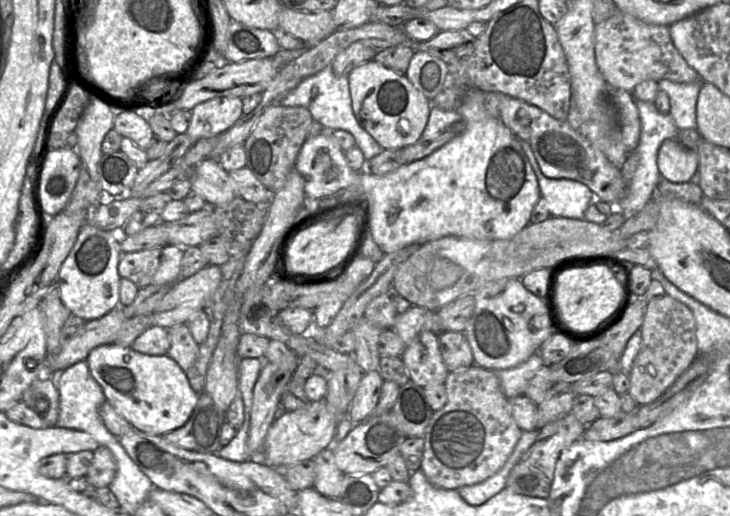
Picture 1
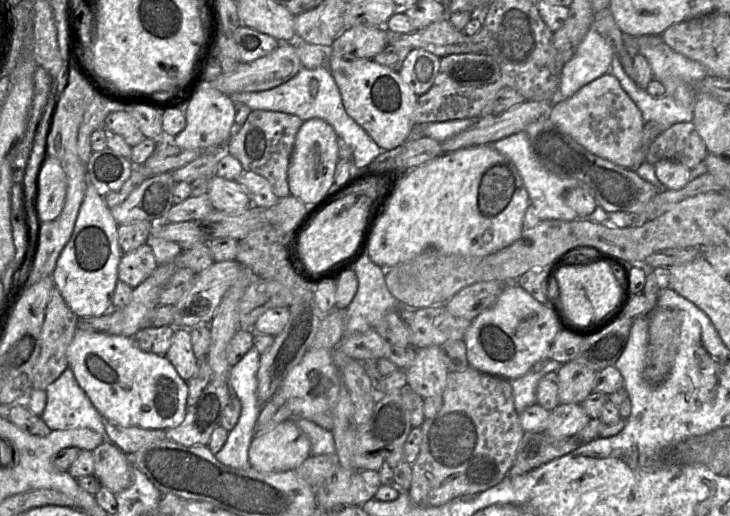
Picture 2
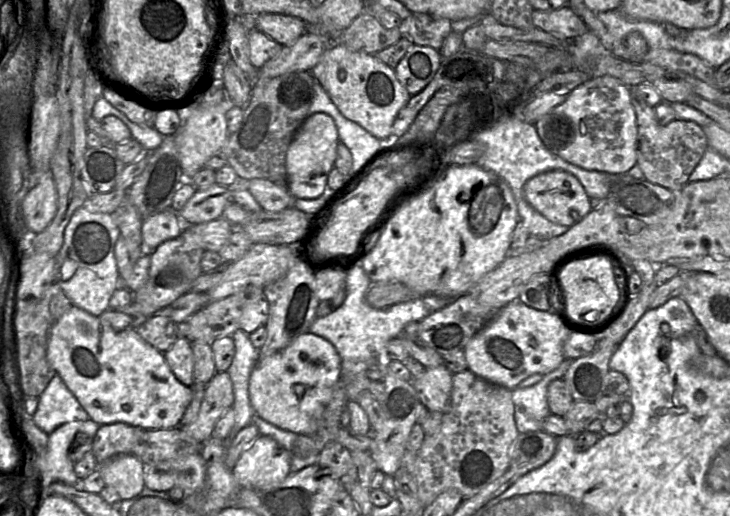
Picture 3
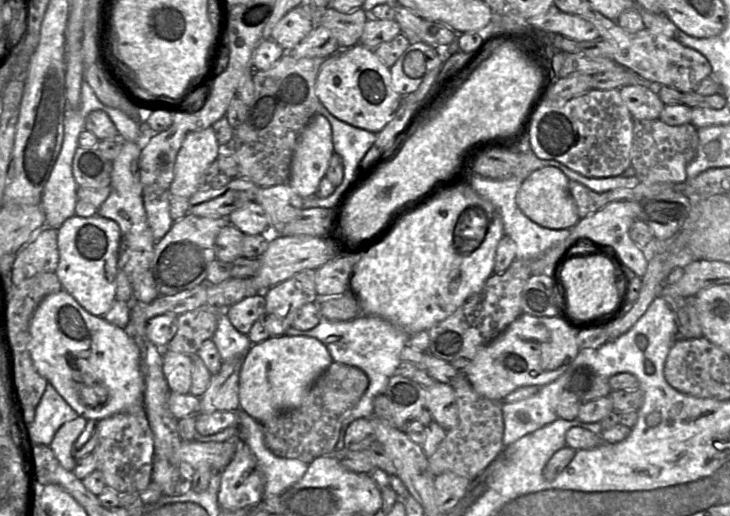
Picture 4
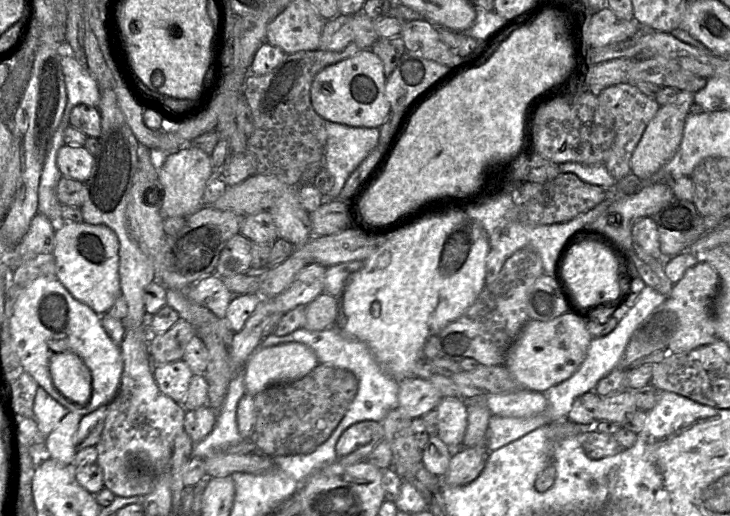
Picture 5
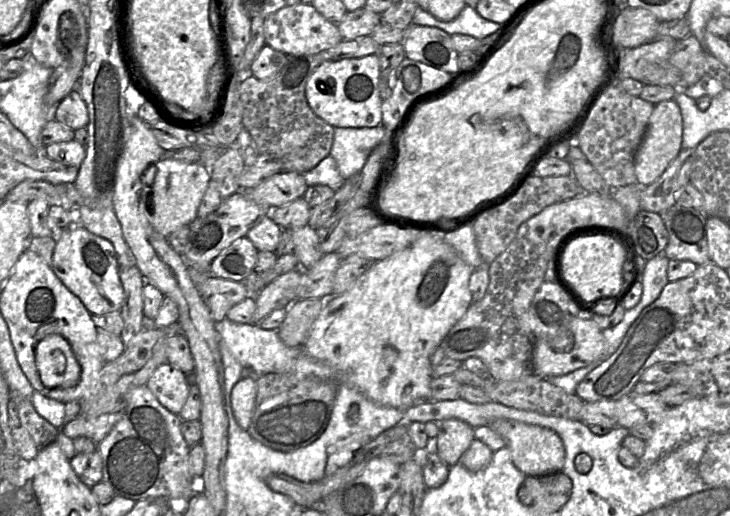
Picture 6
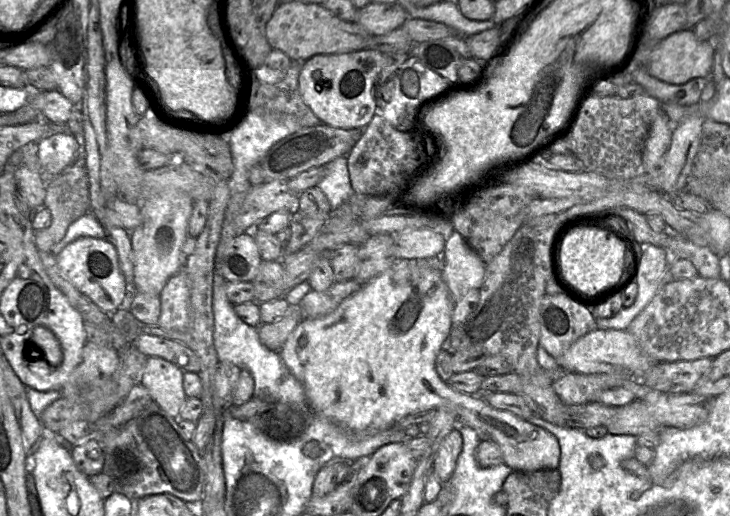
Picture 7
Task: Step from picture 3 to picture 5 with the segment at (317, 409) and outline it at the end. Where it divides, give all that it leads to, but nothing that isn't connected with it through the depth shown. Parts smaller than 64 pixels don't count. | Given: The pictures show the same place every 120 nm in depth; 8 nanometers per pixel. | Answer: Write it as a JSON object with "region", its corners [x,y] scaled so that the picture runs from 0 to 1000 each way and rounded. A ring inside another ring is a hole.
{"region":[[[410,663],[353,672],[338,698],[334,719],[336,760],[348,769],[366,750],[410,736],[437,707],[429,678]]]}

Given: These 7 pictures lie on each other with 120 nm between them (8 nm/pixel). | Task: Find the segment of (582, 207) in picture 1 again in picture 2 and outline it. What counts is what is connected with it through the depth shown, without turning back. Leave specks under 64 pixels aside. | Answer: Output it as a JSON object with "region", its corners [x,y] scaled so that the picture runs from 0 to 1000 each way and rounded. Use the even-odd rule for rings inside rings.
{"region":[[[712,254],[710,258],[700,260],[695,266],[690,266],[685,271],[675,275],[674,279],[660,279],[660,281],[673,281],[679,293],[695,304],[705,320],[714,341],[718,362],[722,370],[725,382],[725,397],[730,399],[734,405],[734,413],[740,428],[745,426],[784,428],[792,424],[790,413],[784,403],[781,403],[773,390],[774,372],[777,372],[784,364],[797,364],[799,368],[807,372],[812,380],[811,366],[801,355],[784,345],[773,345],[748,329],[733,302],[719,254]]]}

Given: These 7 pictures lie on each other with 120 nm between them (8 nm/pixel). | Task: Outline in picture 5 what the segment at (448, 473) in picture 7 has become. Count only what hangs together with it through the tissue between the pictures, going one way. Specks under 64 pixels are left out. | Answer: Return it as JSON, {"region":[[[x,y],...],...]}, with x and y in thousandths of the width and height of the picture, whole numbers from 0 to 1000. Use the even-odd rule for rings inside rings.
{"region":[[[607,769],[597,789],[600,847],[619,874],[633,864],[641,826],[640,787],[634,771]]]}

